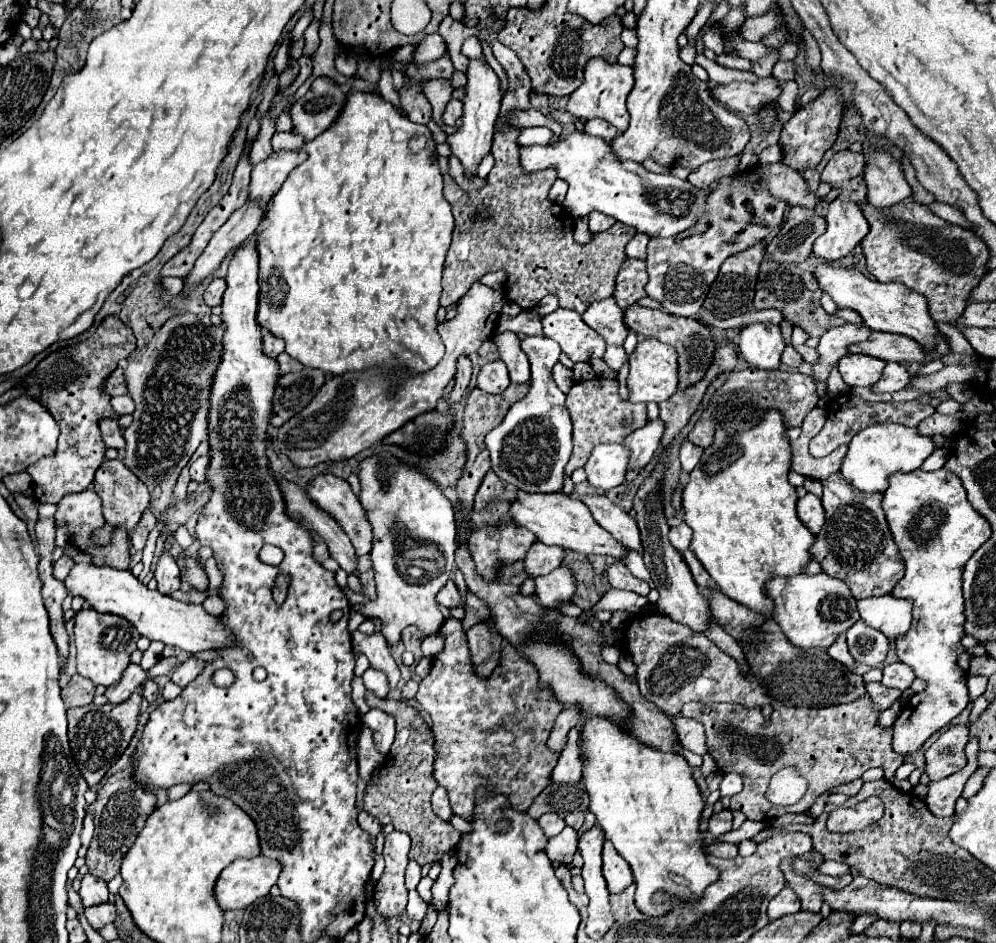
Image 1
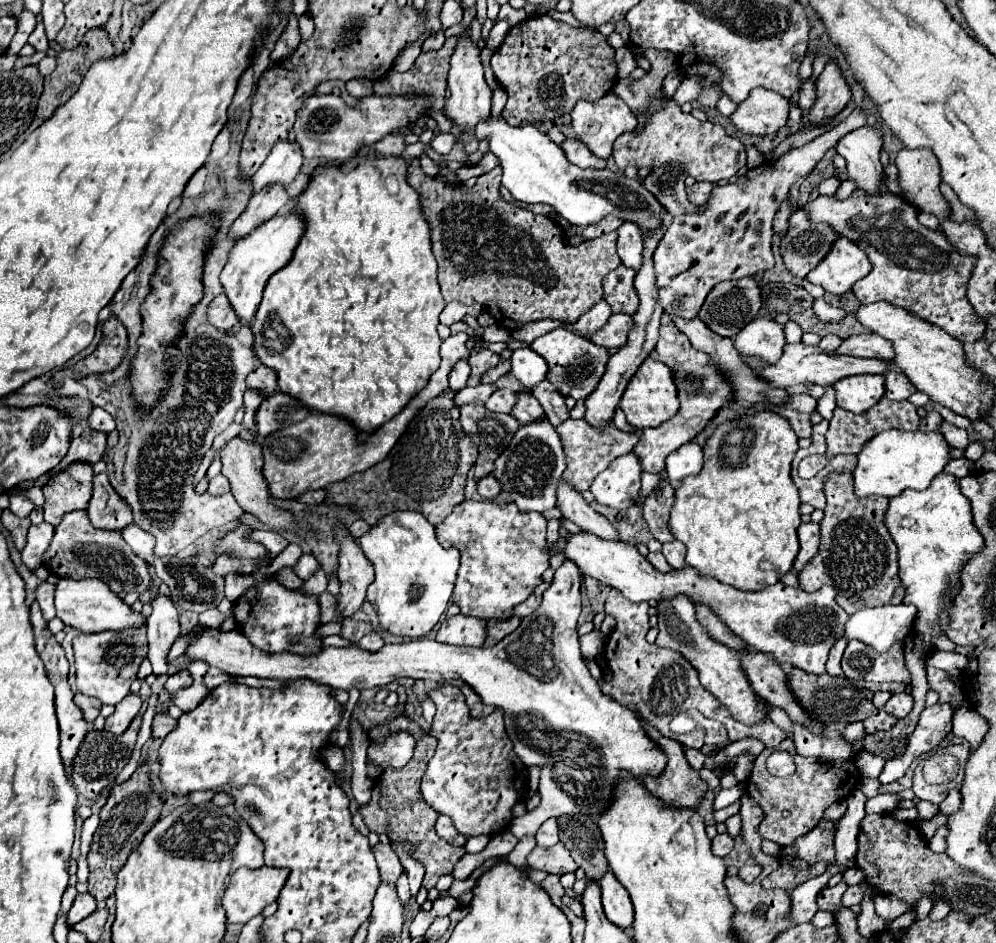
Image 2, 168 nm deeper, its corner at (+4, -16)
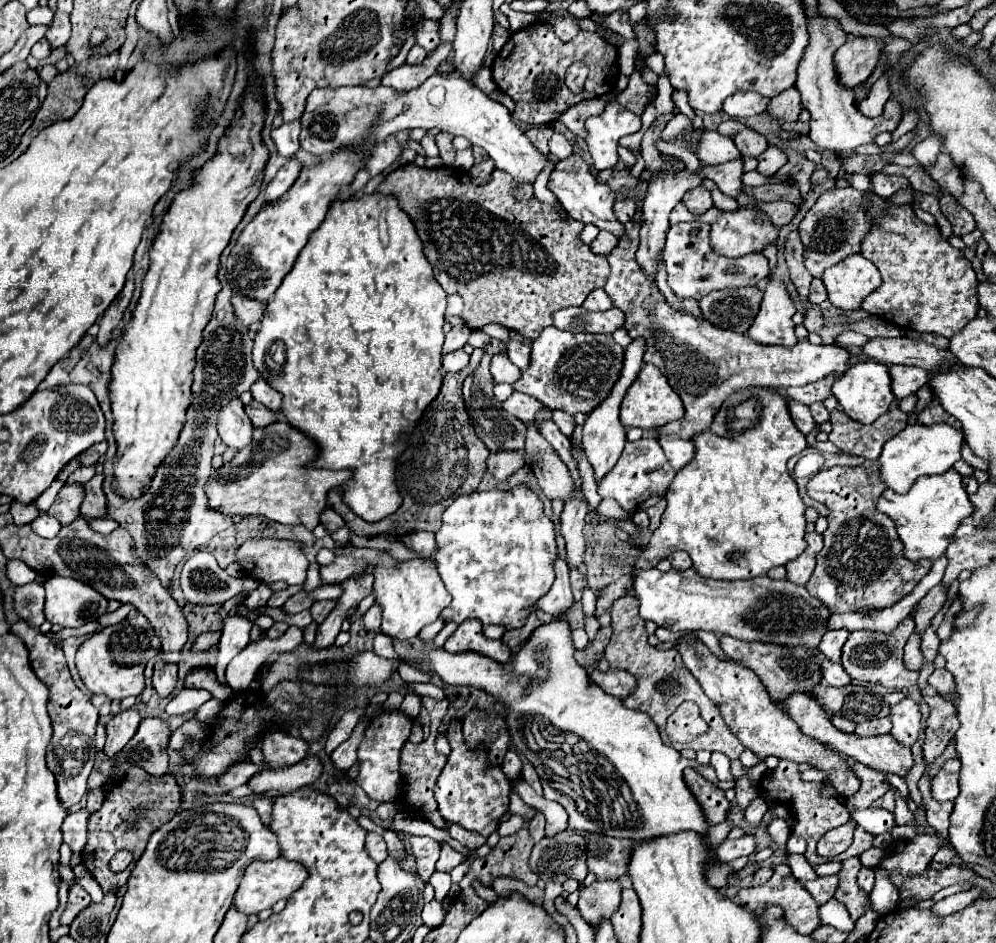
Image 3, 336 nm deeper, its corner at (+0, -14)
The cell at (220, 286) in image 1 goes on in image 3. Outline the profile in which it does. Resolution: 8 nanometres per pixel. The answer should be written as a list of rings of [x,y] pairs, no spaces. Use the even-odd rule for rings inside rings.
[[[235,294],[231,304],[235,306],[235,316],[239,318],[241,324],[249,326],[253,322],[259,322],[263,318],[263,310],[265,310],[265,302],[259,302],[259,300],[251,300],[251,298],[245,298],[241,294]]]

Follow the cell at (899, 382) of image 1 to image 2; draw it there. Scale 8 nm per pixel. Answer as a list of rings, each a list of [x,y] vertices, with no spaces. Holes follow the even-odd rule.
[[[903,372],[885,374],[885,396],[889,400],[907,400],[915,392],[915,386],[903,376]]]

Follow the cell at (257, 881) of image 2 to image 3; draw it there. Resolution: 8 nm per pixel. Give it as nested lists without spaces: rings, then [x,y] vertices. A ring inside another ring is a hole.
[[[279,856],[277,860],[271,860],[271,862],[251,862],[243,874],[243,880],[239,884],[239,890],[235,892],[235,900],[233,900],[233,906],[251,916],[251,914],[259,914],[261,910],[265,908],[271,908],[277,900],[281,898],[289,898],[301,884],[303,880],[307,878],[307,870],[303,864],[299,862],[291,862],[291,860],[285,860],[283,856]]]

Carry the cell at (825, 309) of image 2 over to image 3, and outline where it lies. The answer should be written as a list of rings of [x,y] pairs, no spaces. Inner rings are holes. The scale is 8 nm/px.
[[[813,278],[813,282],[811,282],[811,294],[809,294],[809,300],[811,300],[813,304],[821,304],[823,300],[827,300],[827,290],[825,290],[825,286],[823,286],[821,278]]]

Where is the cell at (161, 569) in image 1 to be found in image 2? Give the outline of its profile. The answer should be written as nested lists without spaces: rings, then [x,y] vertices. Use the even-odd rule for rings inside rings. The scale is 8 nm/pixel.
[[[155,596],[153,614],[147,618],[147,640],[149,640],[149,662],[153,674],[167,674],[167,654],[173,642],[179,638],[179,616],[173,602],[167,596]]]

